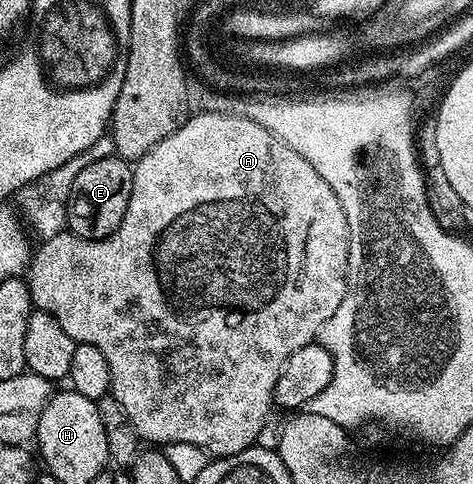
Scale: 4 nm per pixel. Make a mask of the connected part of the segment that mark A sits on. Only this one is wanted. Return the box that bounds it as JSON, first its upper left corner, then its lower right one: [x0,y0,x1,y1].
[27,112,349,456]

